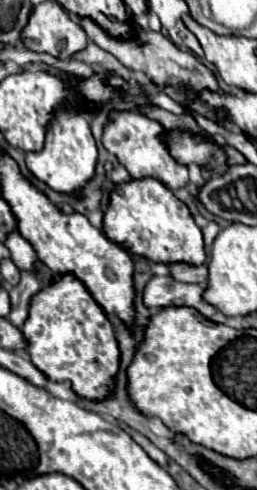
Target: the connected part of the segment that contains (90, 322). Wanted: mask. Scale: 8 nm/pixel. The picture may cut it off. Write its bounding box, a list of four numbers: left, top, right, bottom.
[22,274,118,400]

